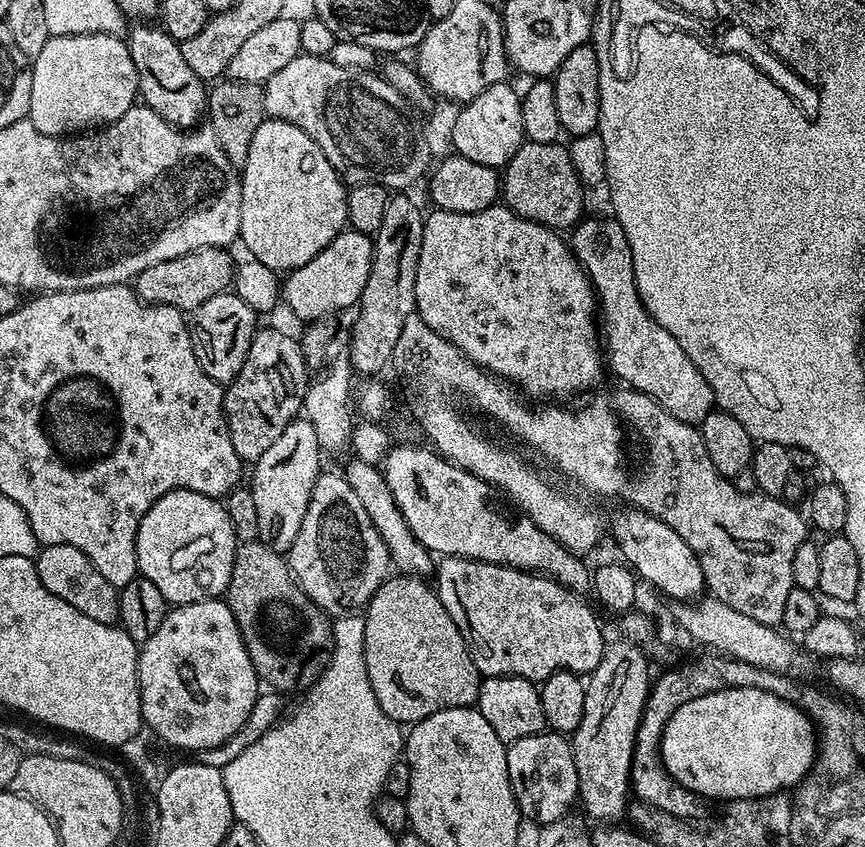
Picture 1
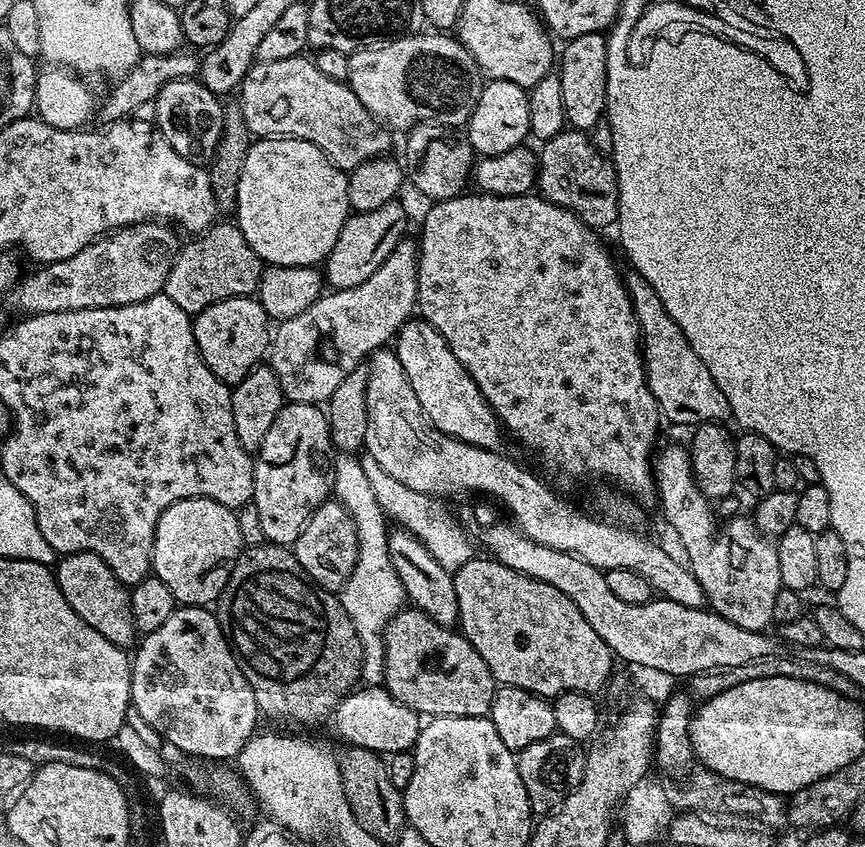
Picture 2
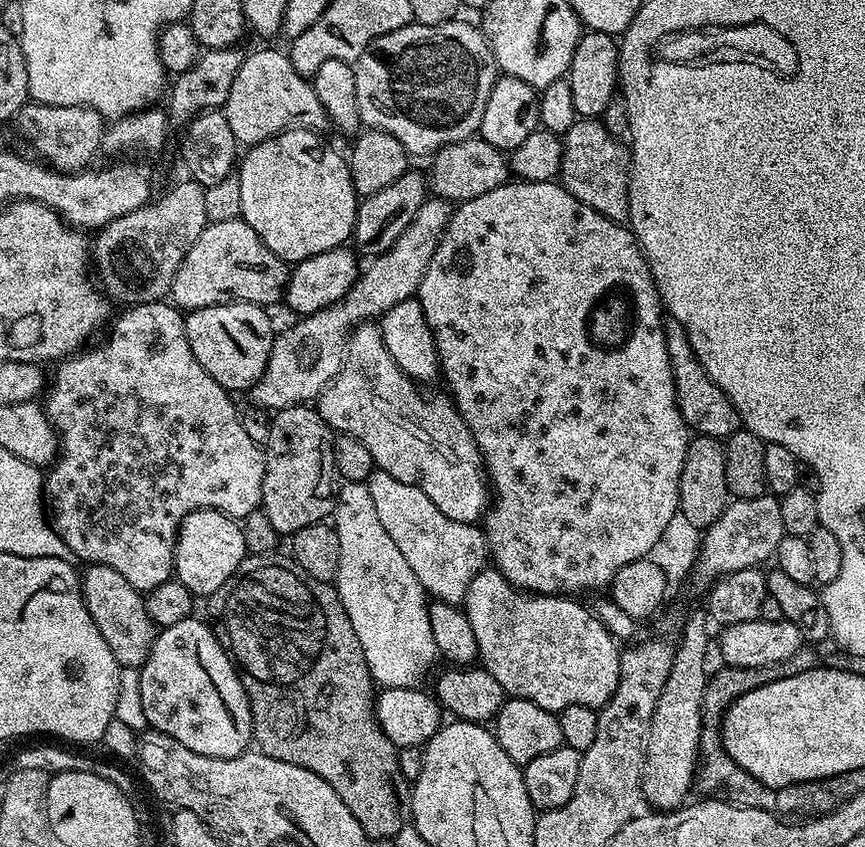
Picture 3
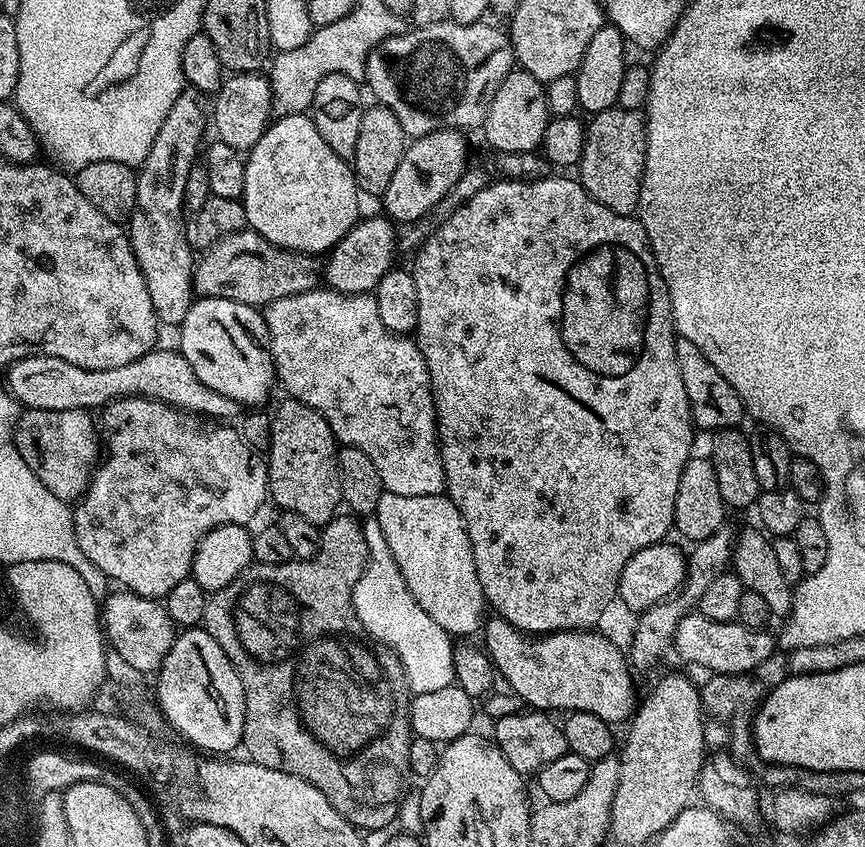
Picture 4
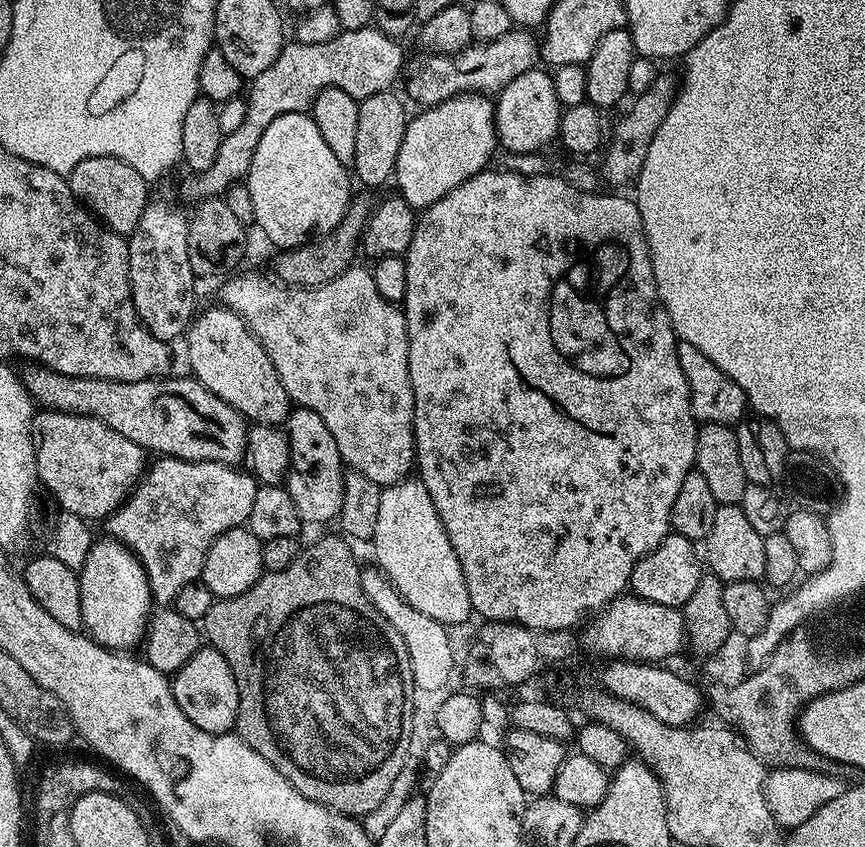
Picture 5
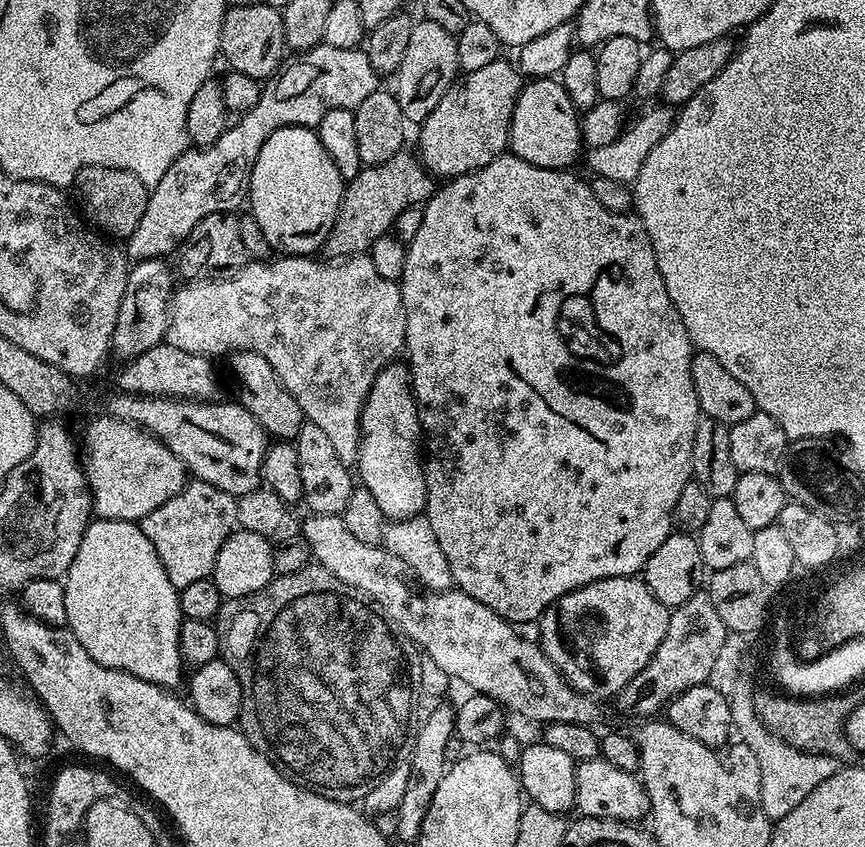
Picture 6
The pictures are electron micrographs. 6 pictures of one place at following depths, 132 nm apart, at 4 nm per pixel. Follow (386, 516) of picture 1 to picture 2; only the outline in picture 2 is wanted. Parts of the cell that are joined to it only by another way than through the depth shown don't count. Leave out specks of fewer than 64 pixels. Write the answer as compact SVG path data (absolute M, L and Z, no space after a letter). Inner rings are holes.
M405 530L389 531L388 549L390 562L394 562L398 578L402 578L407 603L434 618L438 626L455 629L460 619L455 575L438 564L419 538Z

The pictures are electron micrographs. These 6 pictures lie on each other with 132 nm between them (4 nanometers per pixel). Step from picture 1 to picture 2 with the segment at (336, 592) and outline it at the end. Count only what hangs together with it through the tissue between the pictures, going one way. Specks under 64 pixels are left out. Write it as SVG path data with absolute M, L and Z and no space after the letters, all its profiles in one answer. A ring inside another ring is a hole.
M334 498L324 501L306 522L302 534L294 545L296 561L303 566L313 584L329 590L339 590L350 578L358 562L358 534L354 530L354 518Z

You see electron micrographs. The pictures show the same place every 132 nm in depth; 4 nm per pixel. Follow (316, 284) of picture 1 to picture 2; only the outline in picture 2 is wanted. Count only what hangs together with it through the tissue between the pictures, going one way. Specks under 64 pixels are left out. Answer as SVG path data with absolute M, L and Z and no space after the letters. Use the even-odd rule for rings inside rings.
M400 202L386 204L380 209L369 212L353 211L348 221L338 234L338 242L334 242L334 250L330 250L327 260L323 261L322 273L329 289L353 288L358 282L366 282L374 270L390 253L398 242L405 239L408 228L408 212Z

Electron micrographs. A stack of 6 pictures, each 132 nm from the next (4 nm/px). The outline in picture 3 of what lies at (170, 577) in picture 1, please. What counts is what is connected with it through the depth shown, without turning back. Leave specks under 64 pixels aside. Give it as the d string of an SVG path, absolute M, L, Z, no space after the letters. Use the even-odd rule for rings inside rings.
M209 508L194 510L176 531L174 576L182 582L182 586L186 586L186 590L192 592L193 597L207 598L215 594L218 586L222 586L234 570L238 570L245 555L242 530L233 517Z

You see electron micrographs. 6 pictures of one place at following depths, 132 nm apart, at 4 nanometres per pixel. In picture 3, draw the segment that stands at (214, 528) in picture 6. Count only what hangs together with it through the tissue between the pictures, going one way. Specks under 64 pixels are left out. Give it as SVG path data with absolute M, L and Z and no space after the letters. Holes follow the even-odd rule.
M168 302L155 304L133 304L123 309L120 317L111 321L107 329L108 337L101 344L93 343L83 350L59 361L55 365L56 373L51 373L50 387L47 389L48 401L42 407L48 413L48 421L58 437L58 455L46 472L46 500L50 505L50 523L56 533L70 546L73 557L88 564L105 564L110 570L118 570L130 586L134 586L141 594L154 590L154 586L162 586L162 582L173 579L174 550L176 549L176 531L180 524L194 510L209 508L233 518L242 518L246 514L257 511L261 507L262 478L264 477L265 449L242 430L242 422L236 404L227 388L223 388L194 358L190 350L188 335L184 329L185 317L181 309Z

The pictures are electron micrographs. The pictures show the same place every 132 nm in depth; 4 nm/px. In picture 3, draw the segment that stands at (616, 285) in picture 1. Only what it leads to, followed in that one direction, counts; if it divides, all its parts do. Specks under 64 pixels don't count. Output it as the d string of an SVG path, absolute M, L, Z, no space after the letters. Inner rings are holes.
M668 318L664 321L664 337L666 338L666 350L672 367L678 410L684 421L688 423L689 429L701 436L717 438L731 436L741 427L740 416L736 413L736 408L730 402L727 394L708 377L702 362L698 362L696 351L690 346L686 330L677 320Z

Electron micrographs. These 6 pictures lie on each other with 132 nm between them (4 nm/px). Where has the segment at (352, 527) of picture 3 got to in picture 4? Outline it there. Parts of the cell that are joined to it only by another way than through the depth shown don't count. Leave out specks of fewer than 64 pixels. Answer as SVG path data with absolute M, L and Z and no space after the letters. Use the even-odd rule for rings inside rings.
M374 518L365 519L362 527L368 543L368 566L352 591L352 605L357 618L373 641L390 648L400 659L408 687L413 693L430 694L430 690L442 690L442 686L450 686L456 678L453 637L415 601L399 572L397 562L391 556L378 521Z

